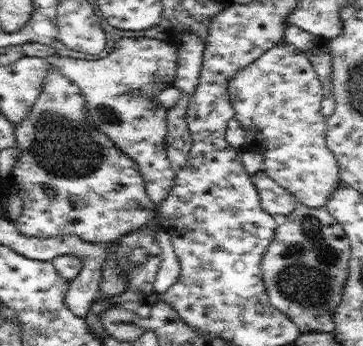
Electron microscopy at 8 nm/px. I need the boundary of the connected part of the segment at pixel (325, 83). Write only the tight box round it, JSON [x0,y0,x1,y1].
[282,25,336,119]

